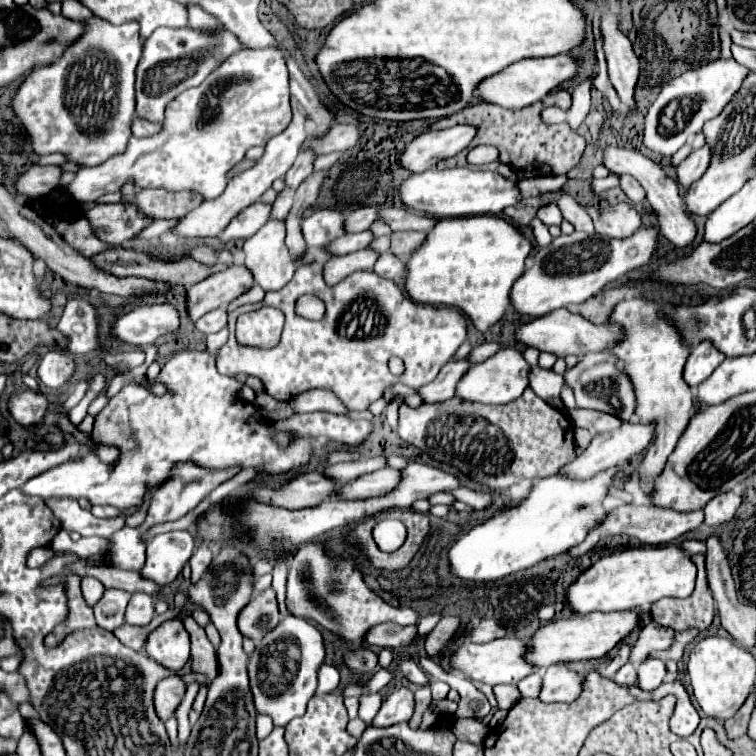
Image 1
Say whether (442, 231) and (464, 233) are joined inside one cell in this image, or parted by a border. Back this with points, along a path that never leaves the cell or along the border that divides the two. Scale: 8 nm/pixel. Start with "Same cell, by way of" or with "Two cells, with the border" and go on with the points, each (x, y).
Same cell, by way of (453, 232)

